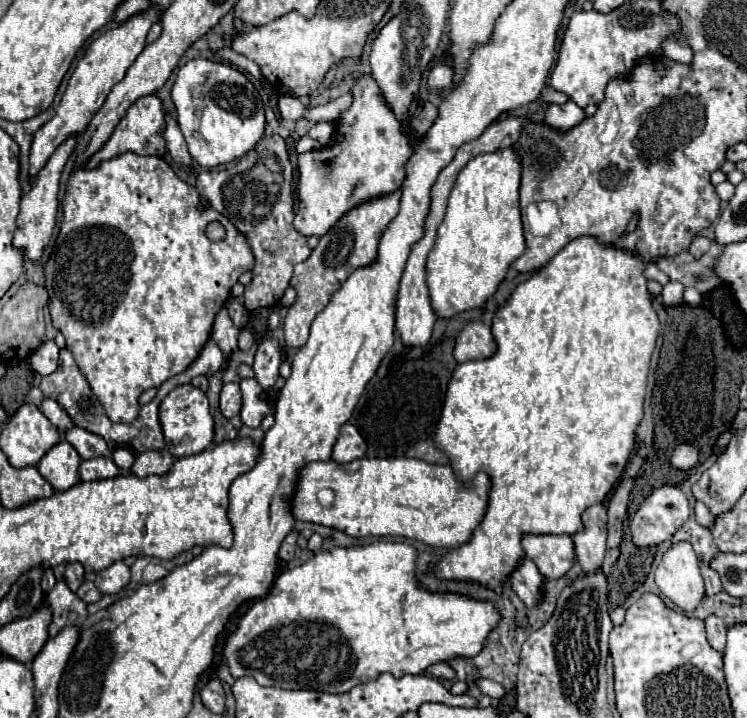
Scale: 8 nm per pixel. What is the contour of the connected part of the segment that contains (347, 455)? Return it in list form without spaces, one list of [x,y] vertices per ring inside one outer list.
[[[344,424],[340,428],[340,436],[334,444],[332,460],[346,464],[346,462],[352,462],[356,458],[362,458],[364,452],[366,452],[366,442],[362,440],[360,432],[352,424]]]

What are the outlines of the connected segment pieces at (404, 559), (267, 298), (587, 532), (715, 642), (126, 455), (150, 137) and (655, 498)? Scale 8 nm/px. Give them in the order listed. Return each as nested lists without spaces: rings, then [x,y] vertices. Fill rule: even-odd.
[[[378,540],[378,542],[372,542],[368,546],[330,548],[330,550],[324,550],[320,554],[314,554],[306,564],[302,564],[298,568],[284,570],[274,580],[270,592],[262,600],[254,602],[254,606],[240,620],[236,632],[228,638],[228,642],[224,646],[224,656],[228,660],[230,674],[234,678],[252,676],[260,686],[274,686],[274,688],[286,688],[286,690],[316,690],[316,692],[344,694],[344,692],[350,692],[358,684],[376,680],[384,672],[392,672],[396,678],[402,678],[406,674],[418,676],[426,668],[430,668],[432,664],[448,662],[452,658],[474,658],[474,656],[478,656],[482,652],[486,640],[488,640],[488,634],[500,624],[502,614],[488,600],[476,600],[472,596],[456,594],[456,592],[430,592],[430,590],[426,590],[424,586],[420,586],[420,582],[416,578],[416,560],[418,560],[418,550],[414,546],[404,544],[404,542]]]
[[[264,136],[242,160],[222,170],[202,170],[196,190],[208,198],[210,206],[232,220],[234,228],[246,238],[252,254],[252,282],[244,290],[244,306],[248,310],[276,306],[292,278],[294,264],[310,256],[306,238],[294,230],[294,196],[292,196],[292,164],[286,144],[280,136]]]
[[[594,504],[582,514],[584,532],[572,536],[576,546],[576,556],[582,572],[592,572],[602,566],[606,552],[606,508],[604,504]]]
[[[708,616],[706,618],[706,634],[708,634],[708,642],[714,650],[724,652],[724,644],[726,644],[726,624],[722,618],[718,616]]]
[[[116,448],[114,450],[114,462],[122,472],[130,472],[132,464],[134,464],[134,454],[128,448]]]
[[[144,96],[144,98],[136,100],[126,110],[126,114],[118,122],[118,126],[114,128],[110,138],[104,142],[104,146],[86,162],[84,168],[92,170],[100,162],[112,160],[112,158],[120,156],[120,154],[126,154],[126,152],[134,152],[138,156],[162,156],[166,152],[166,142],[164,142],[164,110],[162,110],[162,102],[156,96],[148,96],[148,98]]]
[[[678,486],[654,490],[630,522],[632,542],[636,546],[654,546],[672,538],[688,520],[690,504]]]

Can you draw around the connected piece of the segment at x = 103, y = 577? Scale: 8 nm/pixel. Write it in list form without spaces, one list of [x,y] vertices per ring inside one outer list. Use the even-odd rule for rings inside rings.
[[[120,560],[96,574],[94,584],[102,594],[116,594],[130,582],[130,568]]]

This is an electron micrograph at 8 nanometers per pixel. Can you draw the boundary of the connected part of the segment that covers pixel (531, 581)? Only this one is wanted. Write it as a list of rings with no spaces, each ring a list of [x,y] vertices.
[[[522,558],[518,568],[508,576],[510,588],[520,596],[526,606],[534,606],[538,602],[542,580],[542,574],[530,558]]]

